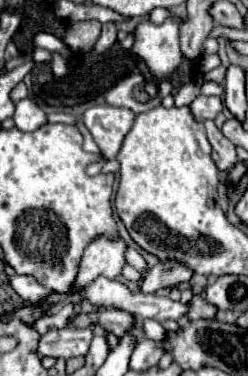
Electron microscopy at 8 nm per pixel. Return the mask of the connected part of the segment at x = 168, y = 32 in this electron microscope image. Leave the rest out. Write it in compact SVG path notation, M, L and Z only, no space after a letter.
M169 18L157 26L145 20L135 28L133 52L145 62L151 73L151 79L145 83L145 90L151 98L157 95L158 83L173 73L182 61L179 40L181 22L181 18Z

